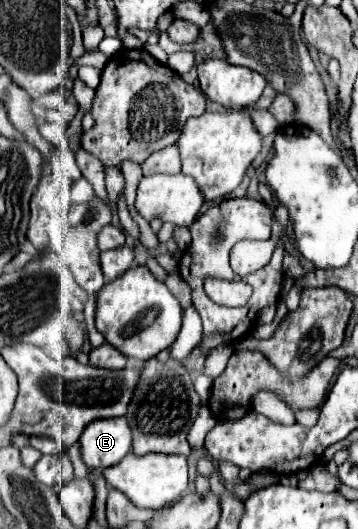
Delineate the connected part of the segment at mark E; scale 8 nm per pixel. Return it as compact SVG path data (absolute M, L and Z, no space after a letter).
M126 418L94 420L80 436L82 460L88 468L108 468L118 464L132 450L132 432Z

